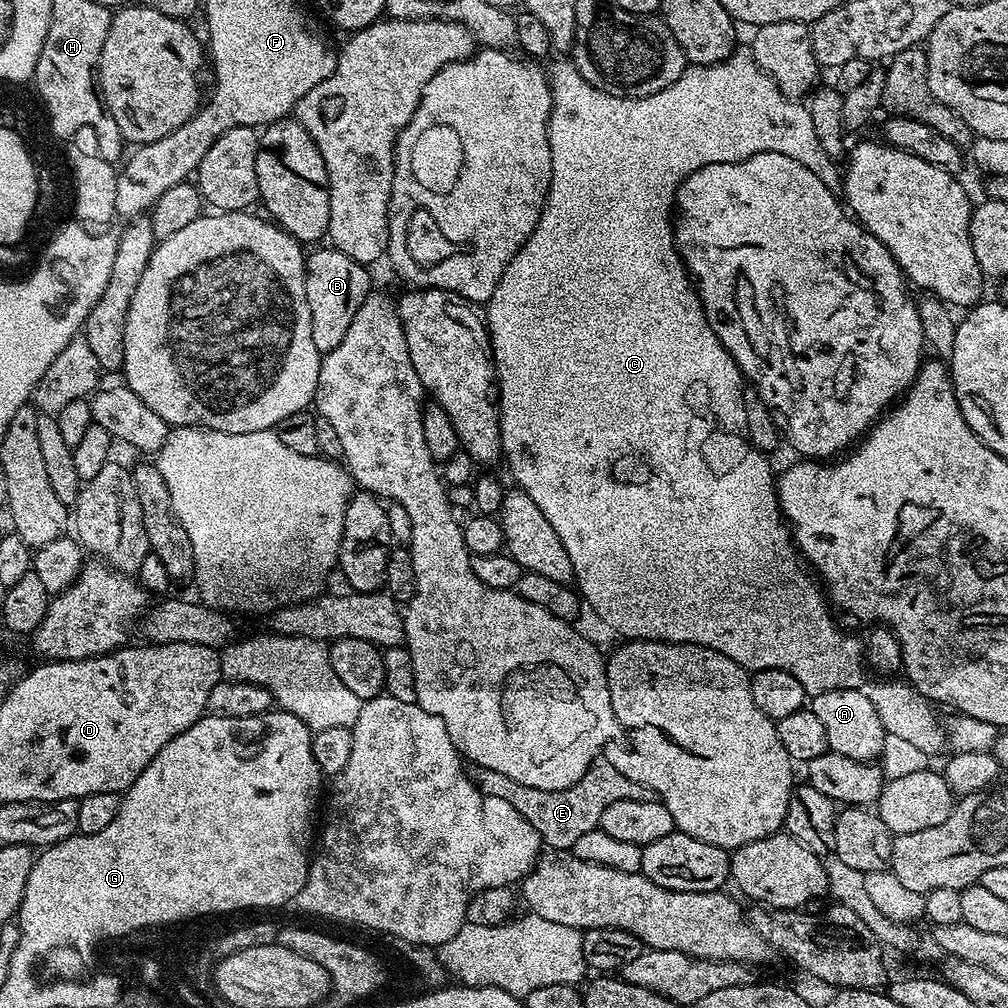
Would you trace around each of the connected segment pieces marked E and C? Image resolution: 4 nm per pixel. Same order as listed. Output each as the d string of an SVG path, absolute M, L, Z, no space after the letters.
M597 758L574 782L574 786L566 786L562 790L538 790L530 786L522 786L505 776L496 776L496 788L494 795L510 802L530 826L540 836L541 845L552 848L564 848L571 850L574 842L582 838L582 834L590 834L590 830L599 828L600 819L606 806L614 806L614 802L650 802L654 799L654 794L646 786L634 782L631 778L626 778L626 774L621 774L610 761L603 758Z
M733 51L732 57L729 60L723 60L721 64L689 67L678 78L678 82L674 82L670 87L663 88L661 92L653 96L641 96L639 98L606 94L602 90L590 86L579 76L575 67L572 66L567 66L568 68L562 69L556 77L551 77L552 113L548 115L548 145L550 146L550 158L552 159L552 177L548 183L548 196L544 200L544 209L540 212L536 229L530 234L527 242L520 247L518 254L514 254L514 258L506 266L506 270L494 290L494 294L488 299L486 305L488 336L492 339L492 358L496 361L500 429L502 430L502 446L504 447L502 456L505 461L508 459L508 468L512 471L513 478L520 483L517 484L519 491L530 494L530 498L534 498L534 503L538 505L542 510L542 514L546 514L546 519L550 521L550 526L554 526L554 531L558 533L558 538L562 538L562 546L566 546L566 554L570 554L570 566L574 566L574 574L576 575L574 584L578 589L579 595L582 597L583 603L587 607L589 604L596 611L596 616L602 623L609 624L616 632L621 632L624 638L706 646L710 650L718 650L718 654L726 654L726 658L738 662L746 670L781 668L790 674L794 674L794 678L798 678L798 682L802 682L804 691L808 694L825 692L826 690L834 690L835 688L860 688L864 680L864 648L860 645L858 637L843 636L836 629L836 624L832 621L831 614L833 615L833 613L830 611L829 601L826 599L821 585L811 575L808 577L804 573L805 565L802 563L802 557L790 535L789 525L782 519L780 502L776 499L774 472L772 476L772 464L768 461L771 459L765 453L752 447L748 443L744 433L746 428L744 423L745 389L743 387L740 388L740 384L742 385L742 373L734 361L732 361L732 355L718 342L716 335L708 324L708 319L704 317L704 307L700 305L700 297L696 295L695 287L684 267L683 260L680 258L674 235L673 208L676 190L680 187L681 182L694 170L698 170L702 166L710 166L711 164L745 160L748 156L757 156L763 152L777 152L786 158L794 158L794 162L810 166L816 166L816 163L822 160L820 139L818 138L818 134L814 134L814 122L812 121L811 111L805 105L804 108L800 105L803 103L782 95L776 88L774 81L769 80L756 67L756 63L752 60L751 51L740 51Z

